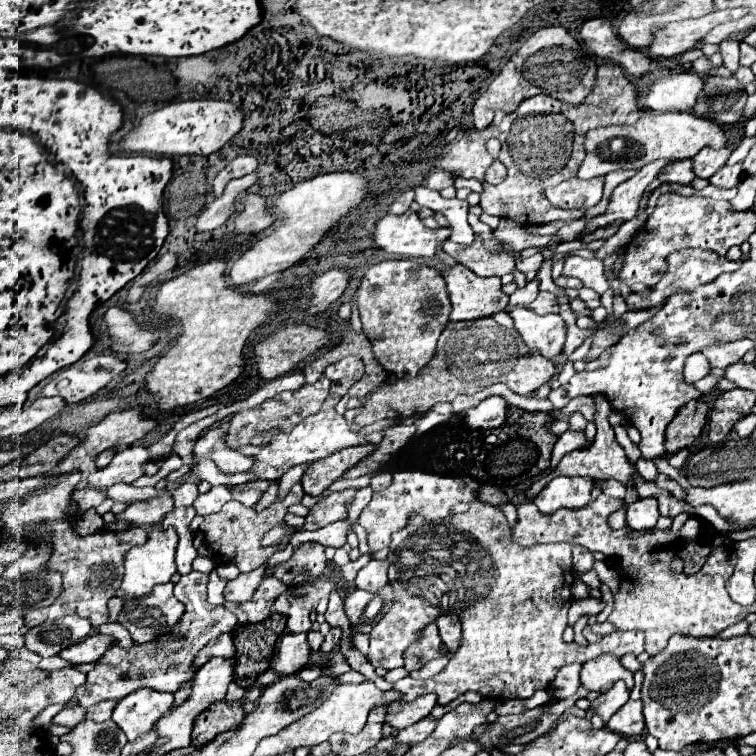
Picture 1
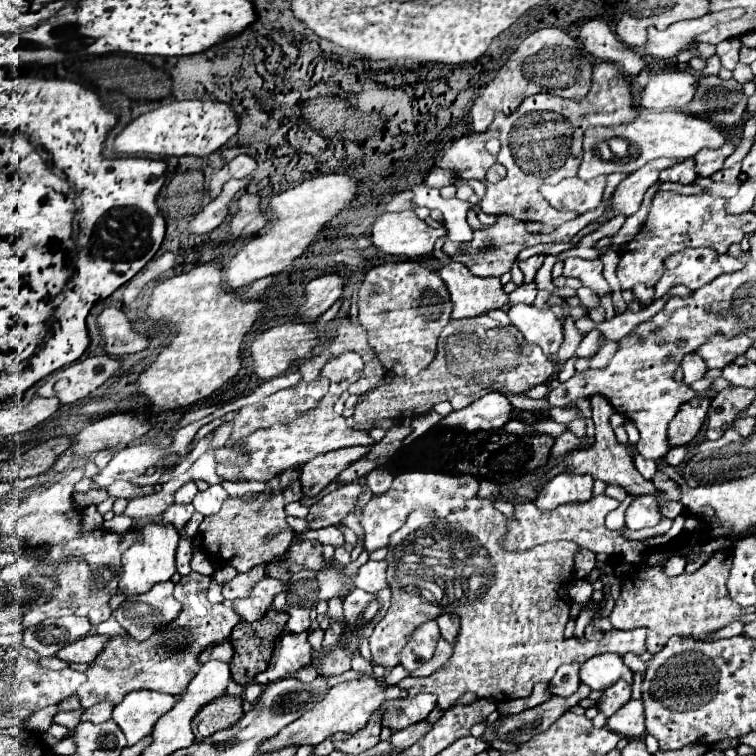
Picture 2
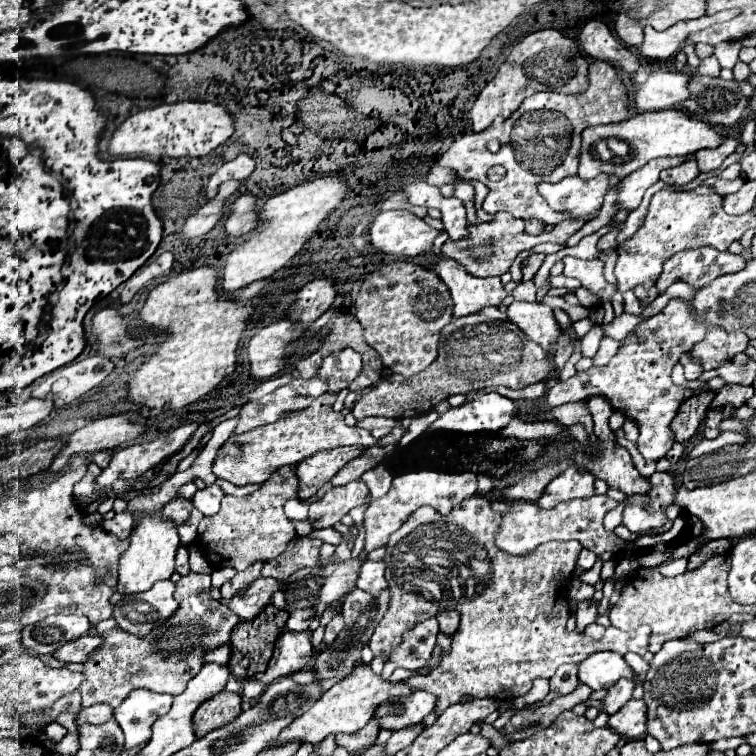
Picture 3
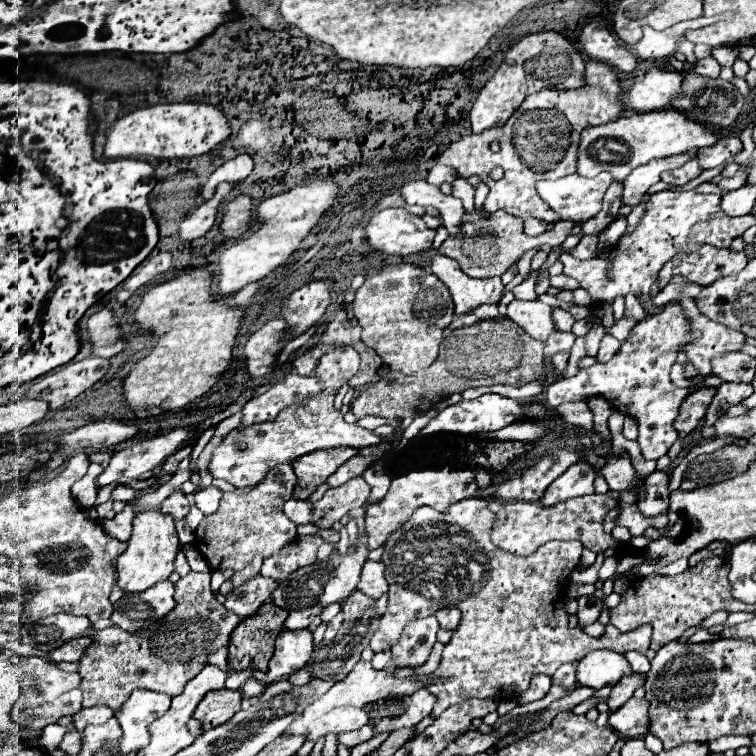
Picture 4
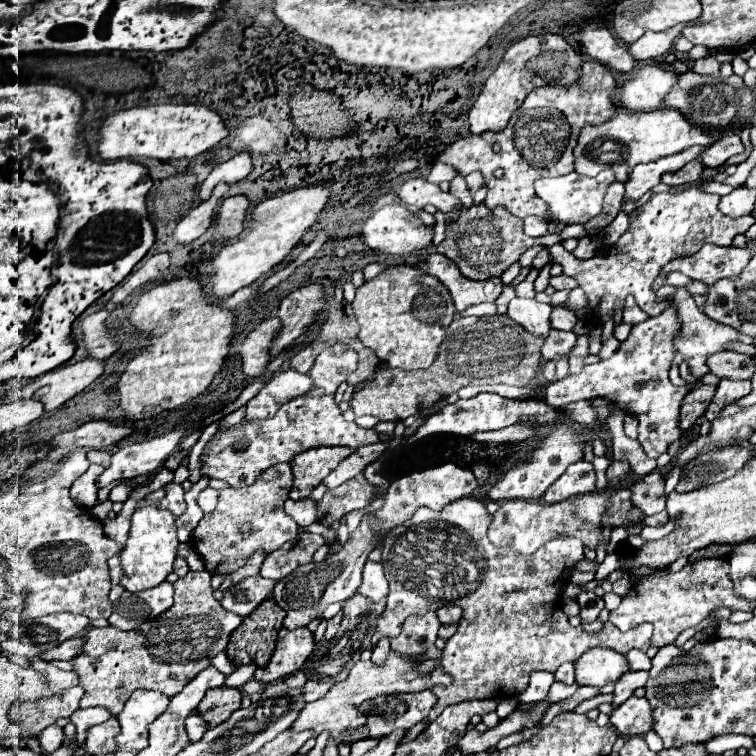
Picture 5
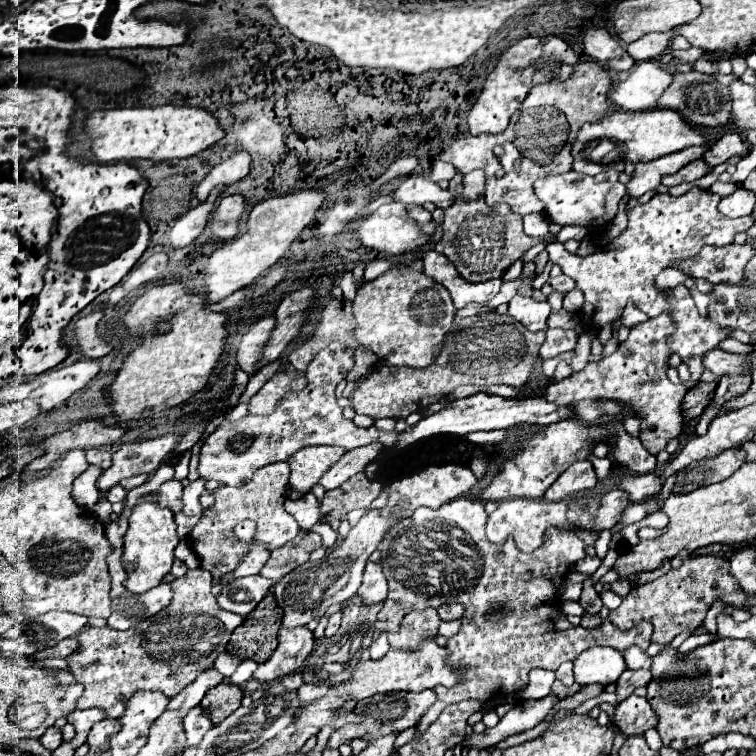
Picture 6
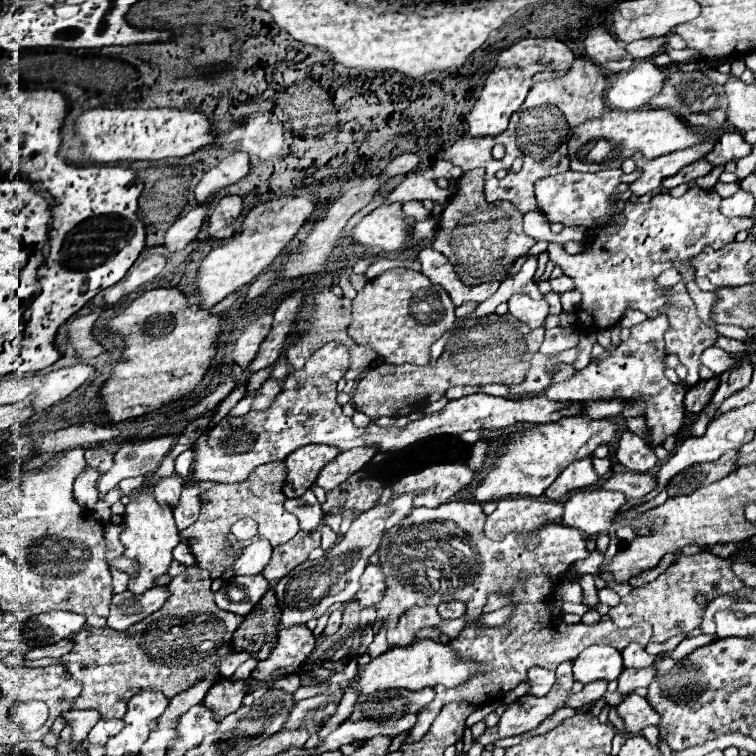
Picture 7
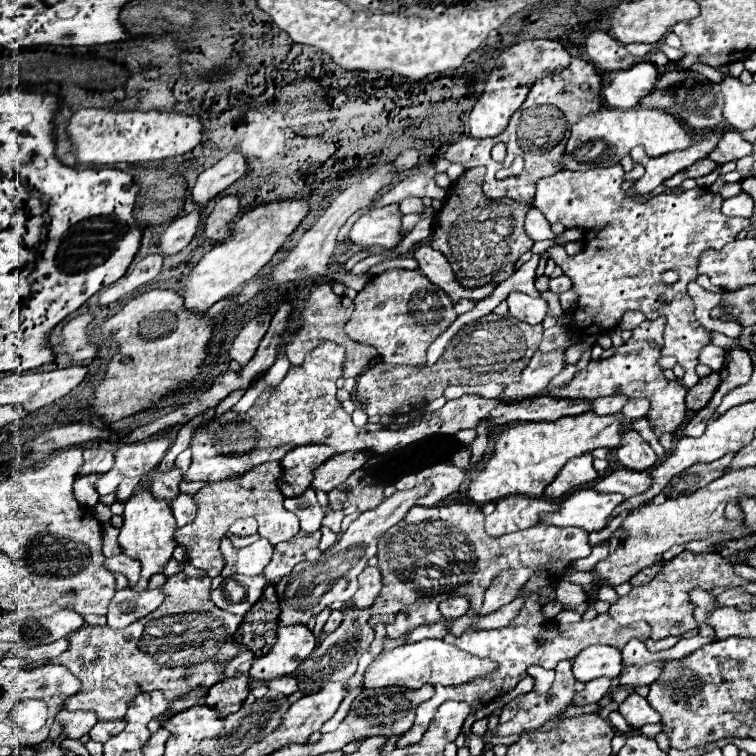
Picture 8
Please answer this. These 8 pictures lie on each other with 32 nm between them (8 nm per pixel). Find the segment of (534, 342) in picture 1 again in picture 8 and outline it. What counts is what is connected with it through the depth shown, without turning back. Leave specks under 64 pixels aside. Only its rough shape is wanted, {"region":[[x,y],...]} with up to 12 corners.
{"region":[[512,292],[510,314],[540,324],[548,312],[542,298]]}

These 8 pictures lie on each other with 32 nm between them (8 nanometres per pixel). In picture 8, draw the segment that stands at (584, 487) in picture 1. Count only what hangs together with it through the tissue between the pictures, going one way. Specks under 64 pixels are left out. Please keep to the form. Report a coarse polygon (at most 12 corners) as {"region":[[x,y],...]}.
{"region":[[592,454],[572,458],[546,488],[560,500],[578,486],[592,484],[598,472]]}

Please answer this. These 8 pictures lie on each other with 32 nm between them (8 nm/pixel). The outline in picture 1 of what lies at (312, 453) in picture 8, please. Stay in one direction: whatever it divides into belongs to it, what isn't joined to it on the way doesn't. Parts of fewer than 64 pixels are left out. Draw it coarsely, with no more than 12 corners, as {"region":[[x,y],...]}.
{"region":[[374,444],[354,446],[312,462],[304,492],[320,496]]}

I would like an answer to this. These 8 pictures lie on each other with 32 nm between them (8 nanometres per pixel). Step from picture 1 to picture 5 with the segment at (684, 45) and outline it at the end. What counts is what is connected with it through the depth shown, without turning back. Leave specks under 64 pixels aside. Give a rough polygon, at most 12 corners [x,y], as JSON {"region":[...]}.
{"region":[[676,24],[664,32],[644,32],[628,46],[638,60],[656,60],[674,52],[674,42],[686,26]]}

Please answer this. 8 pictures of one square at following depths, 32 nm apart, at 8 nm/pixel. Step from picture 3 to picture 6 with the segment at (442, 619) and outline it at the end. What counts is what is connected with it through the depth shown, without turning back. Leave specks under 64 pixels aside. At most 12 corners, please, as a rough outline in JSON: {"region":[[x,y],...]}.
{"region":[[442,604],[440,620],[458,620],[464,614],[460,604]]}

